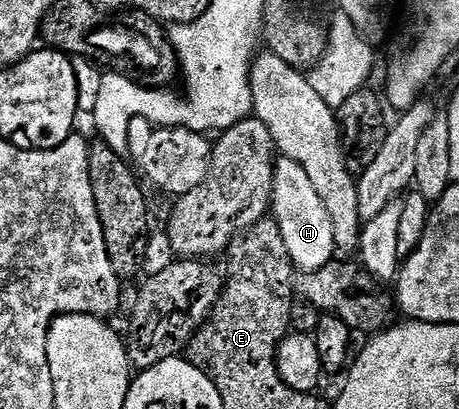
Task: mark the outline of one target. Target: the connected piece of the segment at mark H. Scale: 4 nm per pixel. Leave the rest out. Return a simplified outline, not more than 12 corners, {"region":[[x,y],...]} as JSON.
{"region":[[274,163],[272,217],[302,273],[335,260],[332,219],[304,167]]}

